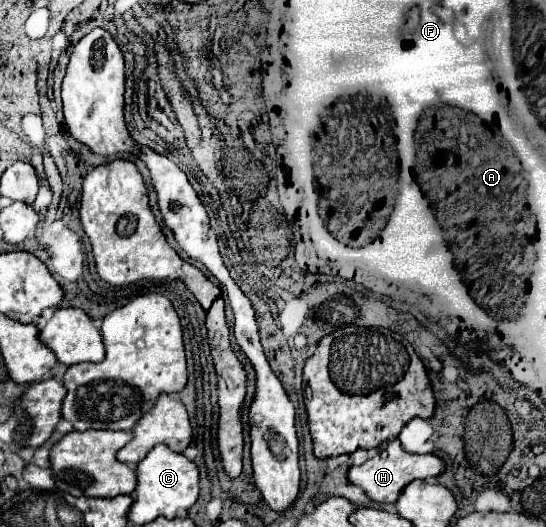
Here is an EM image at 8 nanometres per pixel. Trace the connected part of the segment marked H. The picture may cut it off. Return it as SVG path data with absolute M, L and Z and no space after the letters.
M393 440L393 442L387 444L387 456L381 456L377 452L375 456L367 458L363 464L359 464L359 466L353 464L347 470L347 480L351 484L359 486L371 500L381 502L381 504L385 504L385 502L393 504L397 500L399 492L411 480L415 480L415 478L421 478L421 480L433 478L441 472L443 472L443 462L437 456L433 456L433 454L415 454L415 456L411 456L409 452L403 452L403 448L399 448L399 440Z

